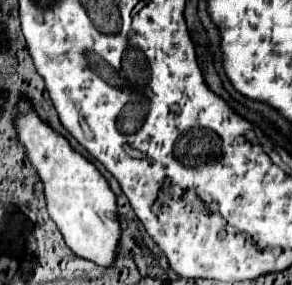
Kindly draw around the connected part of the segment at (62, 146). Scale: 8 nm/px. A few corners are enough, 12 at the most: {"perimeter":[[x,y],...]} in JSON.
{"perimeter":[[21,100],[19,142],[65,244],[103,268],[119,254],[101,172]]}

